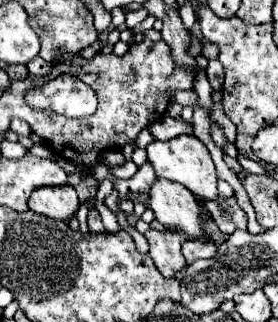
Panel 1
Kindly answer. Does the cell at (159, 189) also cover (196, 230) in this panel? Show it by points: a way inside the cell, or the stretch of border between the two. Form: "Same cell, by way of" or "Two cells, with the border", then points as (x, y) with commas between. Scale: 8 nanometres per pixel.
Same cell, by way of (168, 211)

